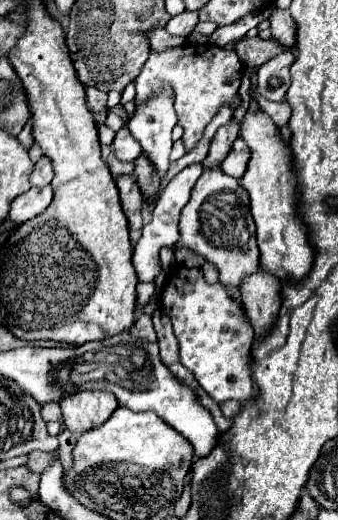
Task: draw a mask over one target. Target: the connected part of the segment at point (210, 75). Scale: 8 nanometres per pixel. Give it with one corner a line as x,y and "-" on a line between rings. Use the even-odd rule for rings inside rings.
213,43
203,45
183,45
175,49
167,49
163,53
151,51
151,57
147,65
141,69
137,81
135,81
135,107
147,103
161,87
173,89
173,105
179,117
179,125
185,129
183,143
187,151
191,151
203,137
205,127
209,121
219,113
221,107
229,105
231,109
237,109
241,105
241,79
243,79
245,63
233,53
233,49
223,49

